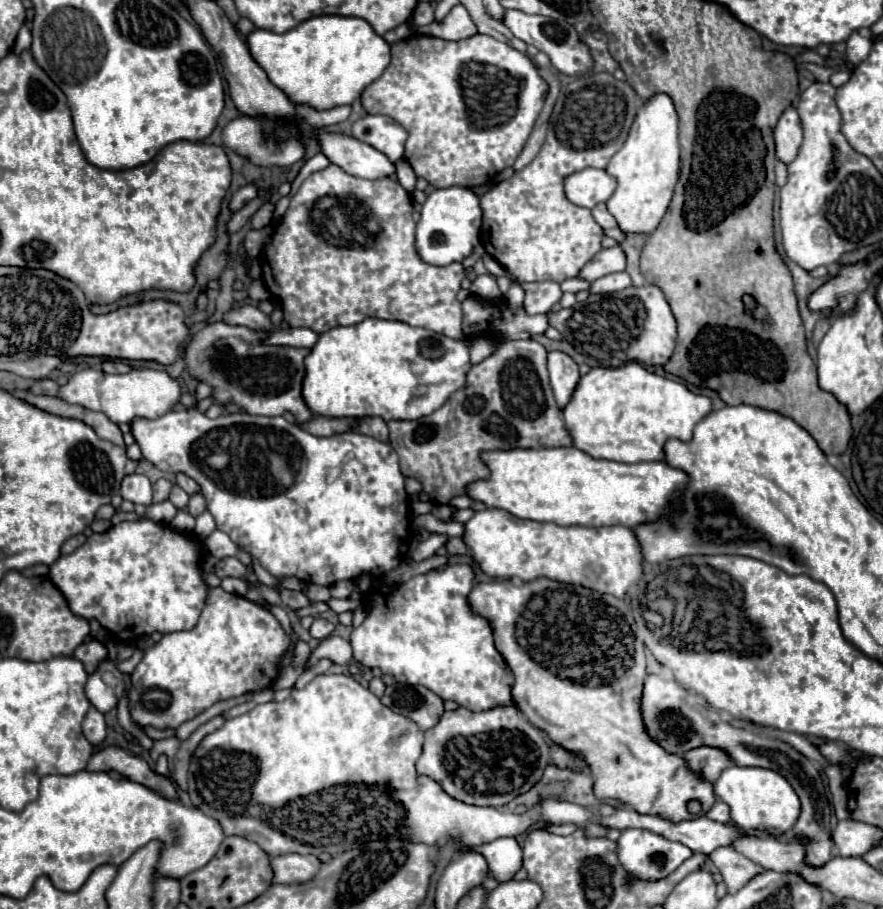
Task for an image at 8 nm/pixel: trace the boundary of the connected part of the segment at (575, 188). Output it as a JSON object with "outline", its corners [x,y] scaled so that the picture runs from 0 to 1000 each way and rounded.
{"outline":[[[659,186],[639,197],[639,212],[643,221],[664,230],[689,221],[695,206],[695,195],[691,195],[684,186]]]}

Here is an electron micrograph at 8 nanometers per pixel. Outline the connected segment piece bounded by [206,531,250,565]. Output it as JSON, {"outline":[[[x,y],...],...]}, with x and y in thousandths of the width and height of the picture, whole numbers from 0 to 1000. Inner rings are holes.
{"outline":[[[242,584],[236,593],[233,593],[233,602],[238,606],[238,611],[245,611],[247,615],[254,613],[270,613],[276,622],[283,622],[283,611],[279,606],[270,606],[267,600],[263,597],[263,593],[251,586],[251,584]]]}

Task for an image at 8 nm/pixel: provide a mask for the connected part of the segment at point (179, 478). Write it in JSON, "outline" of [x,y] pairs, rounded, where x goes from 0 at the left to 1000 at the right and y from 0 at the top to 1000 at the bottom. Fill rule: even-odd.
{"outline":[[[202,520],[199,523],[199,531],[213,542],[213,545],[217,545],[217,542],[224,542],[227,540],[227,536],[224,536],[224,531],[220,529],[220,527],[215,527],[213,523],[208,523],[208,520]]]}

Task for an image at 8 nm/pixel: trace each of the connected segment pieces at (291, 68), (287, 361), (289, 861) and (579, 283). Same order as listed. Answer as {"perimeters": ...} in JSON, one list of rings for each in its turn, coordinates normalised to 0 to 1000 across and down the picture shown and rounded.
{"perimeters":[[[[383,17],[353,19],[317,39],[288,32],[281,39],[281,54],[304,87],[319,98],[333,116],[349,116],[358,122],[399,116],[442,69],[442,50],[426,39],[412,21]]],[[[240,355],[231,364],[217,371],[211,382],[208,395],[215,410],[240,424],[240,435],[251,443],[267,443],[285,457],[322,457],[324,452],[344,465],[353,459],[342,439],[344,393],[351,384],[294,380],[301,366],[283,364],[279,360],[265,360],[258,355]]],[[[313,941],[306,945],[310,971],[344,971],[360,960],[360,945],[356,941]]],[[[641,307],[641,309],[636,309],[634,311],[634,318],[636,320],[646,320],[646,322],[655,322],[655,320],[666,320],[666,316],[668,316],[668,311],[666,309],[659,309],[659,307]]]]}

